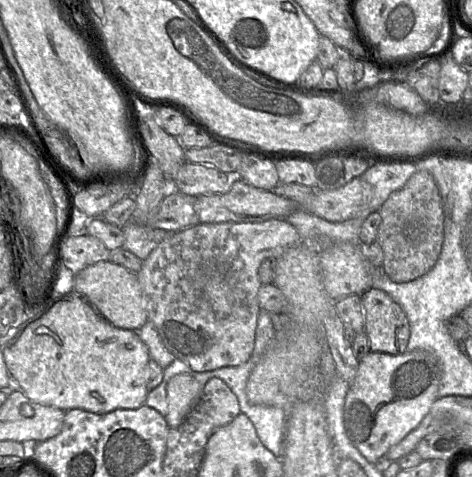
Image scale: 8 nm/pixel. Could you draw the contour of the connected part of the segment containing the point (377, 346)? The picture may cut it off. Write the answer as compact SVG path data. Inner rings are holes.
M370 288L361 294L365 312L365 333L372 352L403 354L410 337L408 318L387 293Z

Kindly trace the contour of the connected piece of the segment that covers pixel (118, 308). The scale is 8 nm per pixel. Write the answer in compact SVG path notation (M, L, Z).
M101 261L75 274L74 292L85 298L105 320L120 329L139 330L149 321L137 274L111 261Z

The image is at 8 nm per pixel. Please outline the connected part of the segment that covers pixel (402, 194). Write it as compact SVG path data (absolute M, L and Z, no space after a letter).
M420 170L414 173L403 188L393 192L382 204L378 213L381 216L381 224L375 242L377 242L384 254L382 270L396 283L413 281L427 272L436 264L444 241L444 212L439 188L433 176Z

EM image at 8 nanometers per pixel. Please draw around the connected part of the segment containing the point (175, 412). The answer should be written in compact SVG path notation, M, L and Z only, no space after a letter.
M181 373L170 379L167 385L168 413L165 416L170 428L183 423L198 403L203 388L190 374Z

